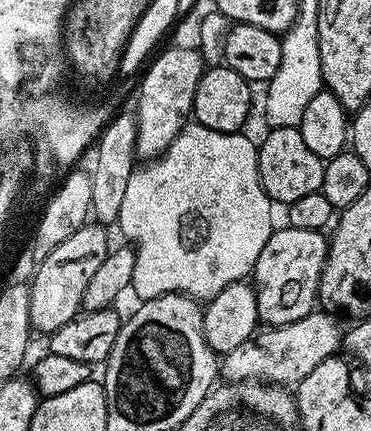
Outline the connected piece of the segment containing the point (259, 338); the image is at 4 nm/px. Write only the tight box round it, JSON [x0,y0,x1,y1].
[221,309,344,385]

